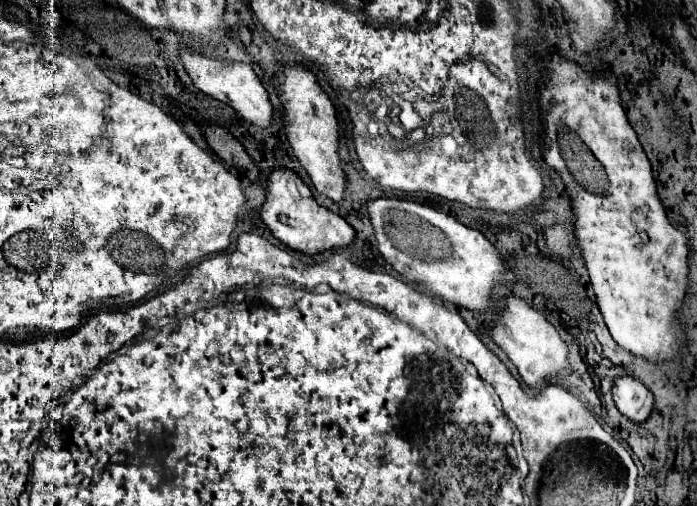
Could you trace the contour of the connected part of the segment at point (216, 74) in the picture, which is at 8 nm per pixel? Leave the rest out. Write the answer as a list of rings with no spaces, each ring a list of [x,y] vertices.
[[[188,50],[180,52],[180,58],[190,74],[190,78],[194,80],[196,88],[200,88],[202,92],[206,92],[208,96],[232,106],[246,122],[258,126],[258,128],[268,128],[272,124],[272,116],[274,116],[274,108],[270,104],[268,92],[262,86],[262,82],[258,80],[258,76],[254,74],[254,70],[248,64],[242,62],[224,62],[224,60],[210,60],[198,54],[192,54]]]

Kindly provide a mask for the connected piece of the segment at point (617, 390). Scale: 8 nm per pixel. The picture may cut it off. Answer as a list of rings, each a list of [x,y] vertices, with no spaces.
[[[630,376],[616,380],[612,398],[616,402],[616,408],[636,424],[646,422],[654,408],[654,394],[642,382]]]

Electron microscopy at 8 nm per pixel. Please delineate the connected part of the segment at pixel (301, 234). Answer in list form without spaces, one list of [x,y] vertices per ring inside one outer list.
[[[276,168],[268,180],[262,220],[278,240],[282,240],[292,250],[308,256],[316,256],[332,248],[346,248],[356,238],[354,228],[344,218],[320,206],[310,194],[310,188],[298,178],[298,174],[286,168]]]

